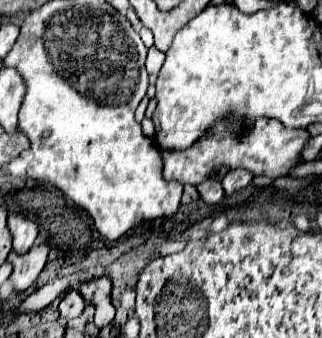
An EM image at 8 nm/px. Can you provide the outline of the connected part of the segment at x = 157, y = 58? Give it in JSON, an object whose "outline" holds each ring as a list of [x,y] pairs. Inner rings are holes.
{"outline":[[[156,47],[148,49],[148,61],[146,61],[148,73],[150,73],[150,75],[156,75],[156,73],[160,71],[162,63],[164,63],[164,53],[162,53],[162,51],[158,51]]]}

